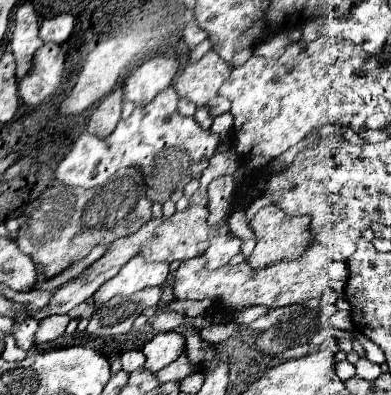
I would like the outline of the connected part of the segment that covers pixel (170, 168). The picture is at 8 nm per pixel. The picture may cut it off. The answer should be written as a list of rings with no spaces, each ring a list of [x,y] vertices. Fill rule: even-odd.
[[[166,87],[150,103],[138,105],[128,119],[120,119],[108,137],[84,131],[56,167],[56,181],[68,187],[90,189],[102,185],[110,173],[122,167],[138,167],[146,179],[146,197],[152,203],[166,203],[174,191],[184,189],[186,183],[208,167],[220,141],[218,135],[198,127],[194,117],[182,117],[176,103],[174,87]]]

